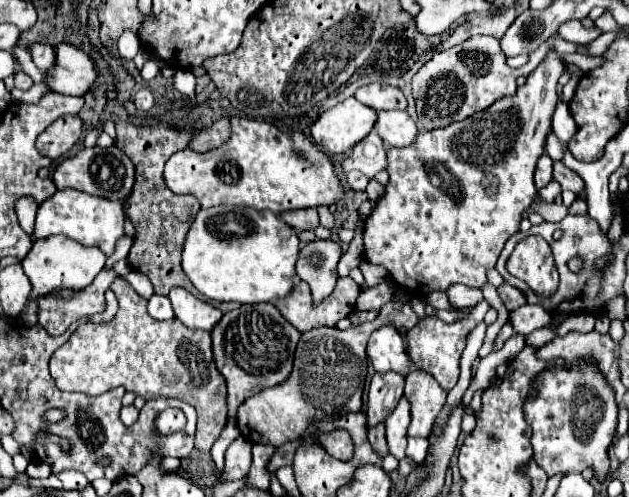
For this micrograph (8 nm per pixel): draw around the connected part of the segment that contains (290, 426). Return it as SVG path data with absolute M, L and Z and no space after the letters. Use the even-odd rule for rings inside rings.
M389 302L381 308L373 322L351 326L349 330L339 328L315 328L301 334L295 352L295 366L291 376L273 388L267 388L241 404L237 412L237 424L241 436L249 442L269 442L281 446L289 440L297 440L305 434L309 422L313 420L335 420L349 412L359 412L363 406L363 386L367 376L367 342L371 332L379 326L393 326L397 330L409 330L417 324L417 314L409 304ZM245 424L251 432L245 434Z

